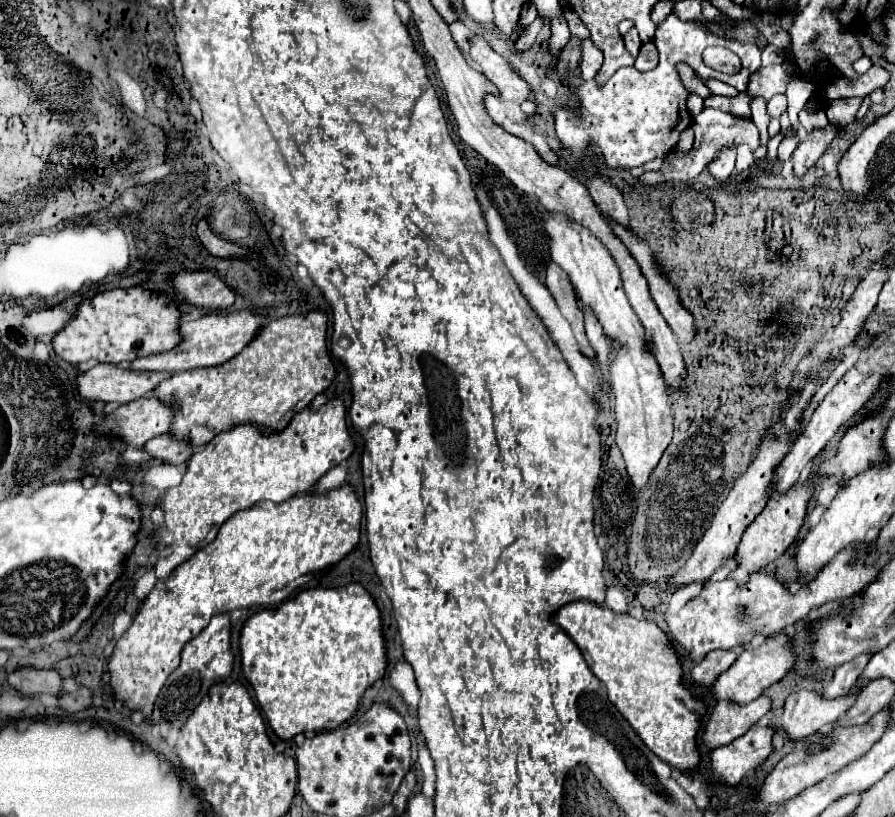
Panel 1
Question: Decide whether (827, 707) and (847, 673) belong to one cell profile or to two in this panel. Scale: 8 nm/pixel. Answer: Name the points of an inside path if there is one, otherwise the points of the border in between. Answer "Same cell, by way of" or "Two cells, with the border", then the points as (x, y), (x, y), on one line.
Two cells, with the border (823, 691), (826, 698), (837, 698), (846, 694), (850, 688), (853, 688), (860, 678)

